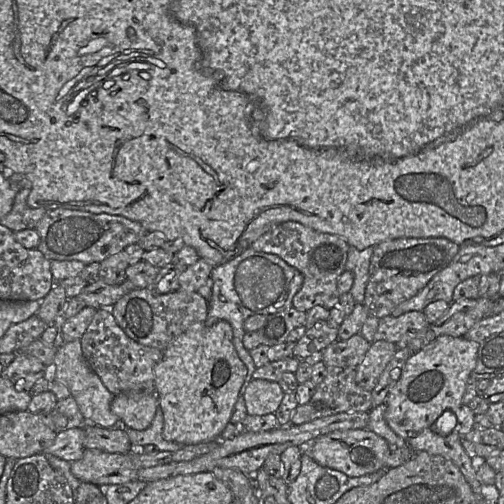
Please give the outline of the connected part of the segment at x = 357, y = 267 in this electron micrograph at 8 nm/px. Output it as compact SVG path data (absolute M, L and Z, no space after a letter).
M350 246L345 270L354 275L354 283L349 293L353 296L355 302L363 304L365 299L365 290L369 281L369 267L371 257L374 252L374 246L367 247L364 250L358 250Z

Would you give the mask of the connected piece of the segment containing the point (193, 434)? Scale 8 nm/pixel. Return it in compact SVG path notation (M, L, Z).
M220 320L211 326L195 323L178 336L163 351L162 359L153 369L158 404L163 413L162 436L165 440L185 445L216 440L230 422L240 389L247 376L247 368L239 358L229 322Z

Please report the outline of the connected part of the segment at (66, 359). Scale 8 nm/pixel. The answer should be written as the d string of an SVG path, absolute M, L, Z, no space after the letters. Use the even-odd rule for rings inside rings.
M80 340L64 343L57 352L50 369L51 378L55 378L68 387L71 396L86 421L101 428L111 429L120 426L119 418L111 411L114 395L104 386L99 376L91 369L83 356Z

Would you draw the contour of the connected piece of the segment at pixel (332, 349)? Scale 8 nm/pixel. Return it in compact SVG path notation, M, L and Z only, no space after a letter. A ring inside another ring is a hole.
M360 334L347 340L338 339L321 351L322 362L326 366L357 368L371 344Z

